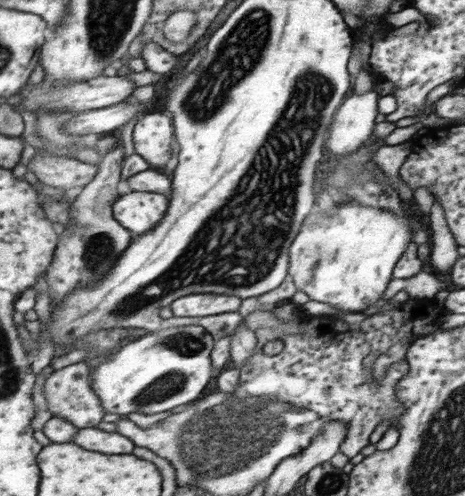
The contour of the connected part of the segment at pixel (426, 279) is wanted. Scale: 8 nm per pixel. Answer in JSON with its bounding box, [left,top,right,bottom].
[386,271,449,300]

